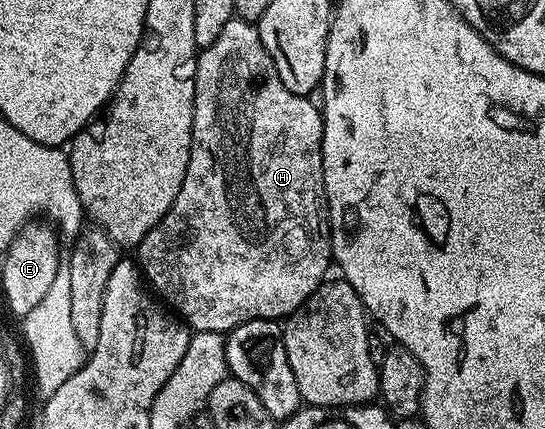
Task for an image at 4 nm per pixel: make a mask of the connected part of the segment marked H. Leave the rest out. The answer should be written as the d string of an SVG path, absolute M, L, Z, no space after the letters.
M233 16L232 20L226 23L226 27L222 27L218 39L214 39L214 43L210 43L210 47L199 50L196 59L192 146L190 147L190 163L186 167L186 179L182 179L178 199L174 199L170 211L166 211L166 215L141 239L138 246L138 252L140 252L138 264L147 284L168 305L170 303L177 309L175 312L179 314L183 323L190 330L197 333L227 335L234 327L238 327L242 323L250 323L254 319L266 319L267 321L287 319L329 276L328 264L331 266L334 258L332 255L332 224L328 221L328 200L324 194L323 134L324 118L321 110L316 109L307 97L294 95L294 91L286 91L282 79L278 79L274 59L270 59L270 51L266 51L266 47L262 47L260 30L253 22L243 21L241 17Z

